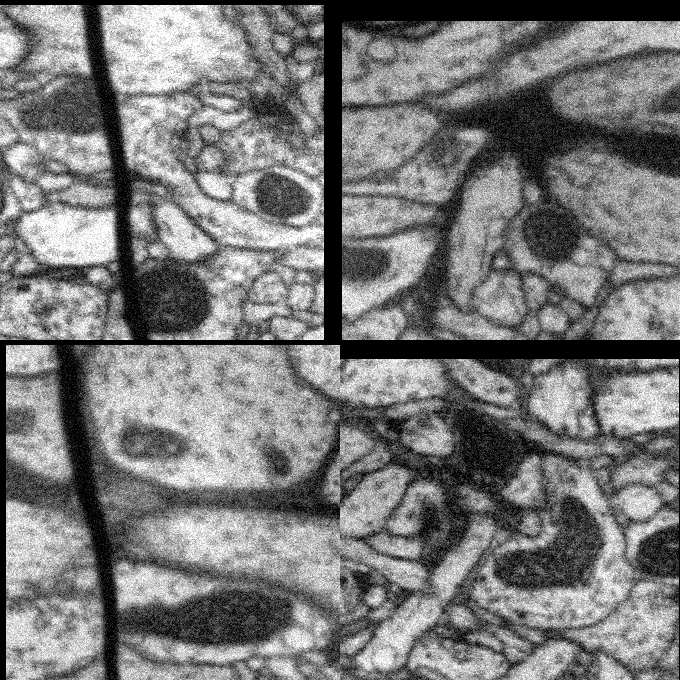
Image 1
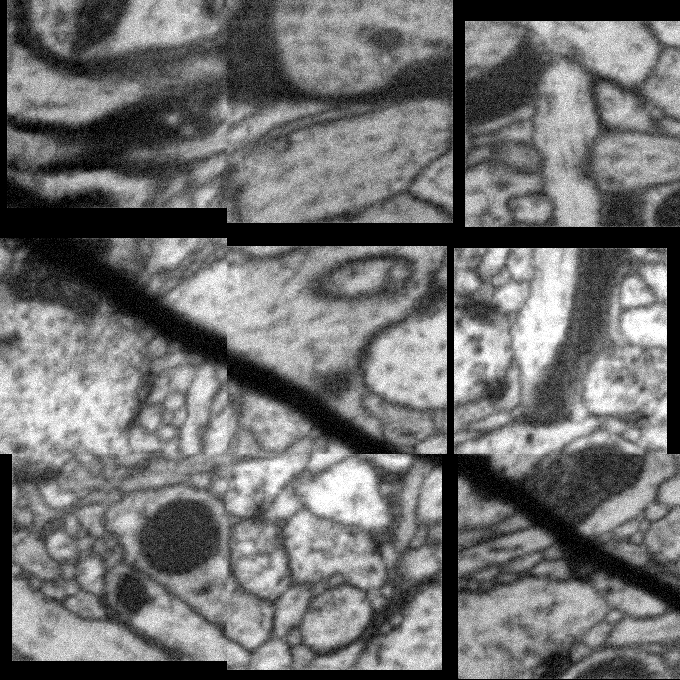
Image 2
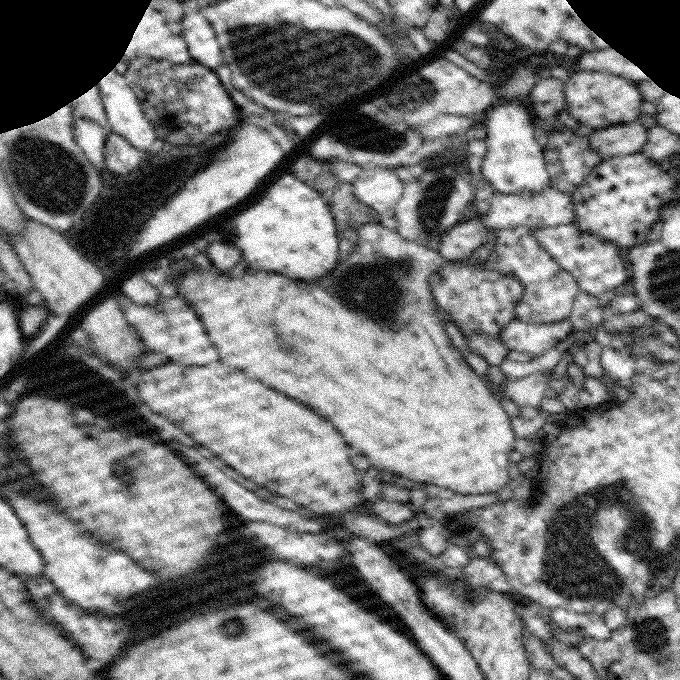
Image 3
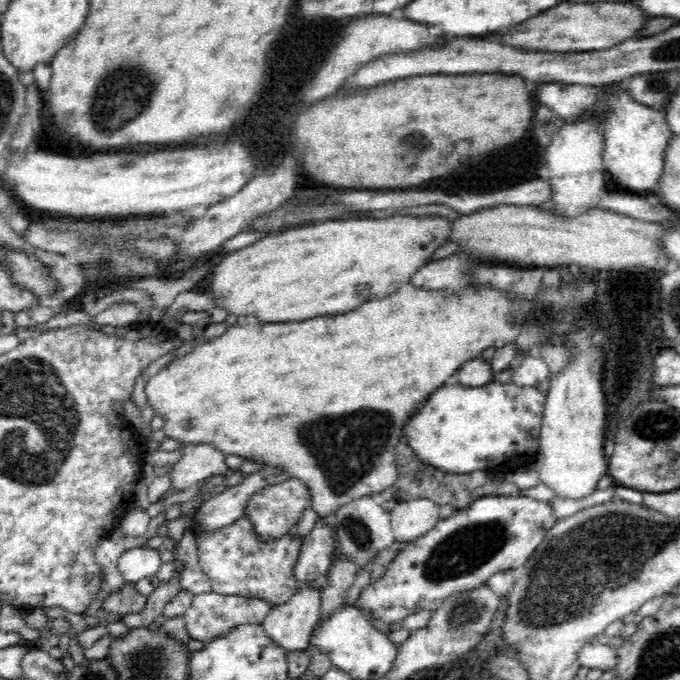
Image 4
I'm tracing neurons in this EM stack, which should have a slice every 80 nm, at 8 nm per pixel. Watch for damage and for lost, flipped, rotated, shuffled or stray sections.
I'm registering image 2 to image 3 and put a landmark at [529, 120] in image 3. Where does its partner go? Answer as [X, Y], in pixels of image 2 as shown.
[371, 540]

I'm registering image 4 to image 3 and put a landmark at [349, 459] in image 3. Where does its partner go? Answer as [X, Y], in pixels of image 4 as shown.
[261, 308]

